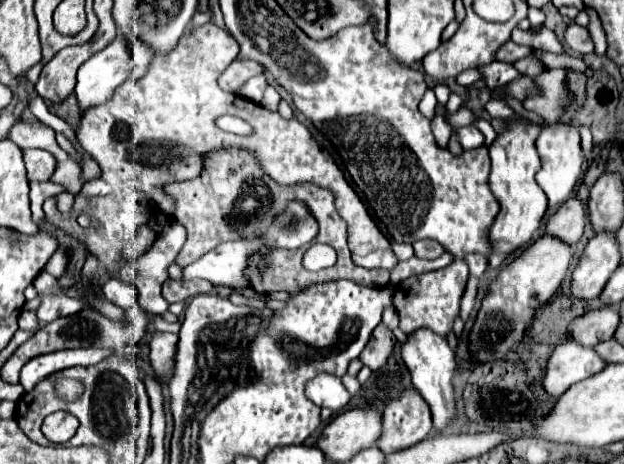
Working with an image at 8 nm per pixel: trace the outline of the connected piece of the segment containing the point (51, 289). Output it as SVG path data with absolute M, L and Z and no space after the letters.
M45 271L35 279L35 289L43 297L43 303L37 309L37 317L39 317L41 323L51 323L51 321L55 321L59 317L75 315L85 307L83 301L65 297L63 291L55 285L55 277L45 273Z

